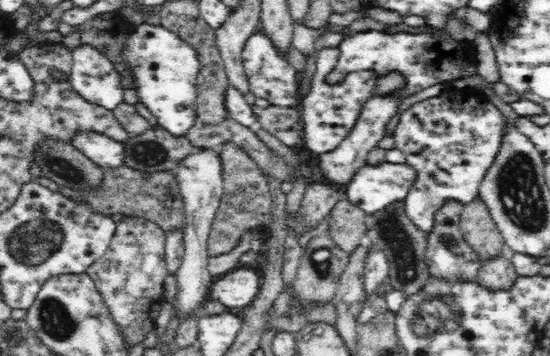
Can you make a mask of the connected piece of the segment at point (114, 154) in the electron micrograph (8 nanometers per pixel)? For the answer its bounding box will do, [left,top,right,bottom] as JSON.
[71,134,126,171]

